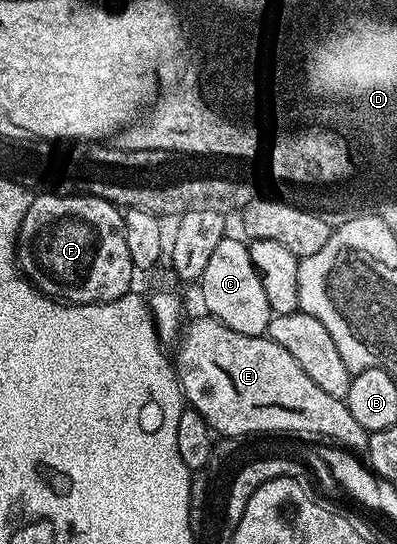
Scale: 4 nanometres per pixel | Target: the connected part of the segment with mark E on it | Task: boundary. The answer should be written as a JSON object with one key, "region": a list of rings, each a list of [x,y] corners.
{"region":[[[212,316],[204,317],[195,319],[190,326],[188,323],[182,329],[179,335],[179,341],[175,346],[175,349],[177,349],[175,369],[177,379],[181,385],[181,393],[184,401],[192,409],[197,410],[199,416],[203,416],[203,420],[207,420],[209,429],[213,431],[214,435],[241,440],[244,439],[244,434],[318,434],[321,440],[328,440],[330,443],[336,444],[338,447],[344,447],[348,451],[364,451],[369,434],[363,428],[363,424],[359,424],[359,420],[355,420],[355,416],[351,416],[347,404],[342,399],[336,398],[335,396],[327,396],[327,392],[323,392],[323,388],[319,388],[319,384],[315,384],[315,380],[311,380],[311,376],[307,376],[307,372],[303,372],[303,368],[299,368],[299,364],[295,364],[294,358],[286,350],[279,348],[279,344],[275,344],[268,336],[259,338],[255,336],[243,336],[239,332],[227,328],[222,322],[217,321]]]}

